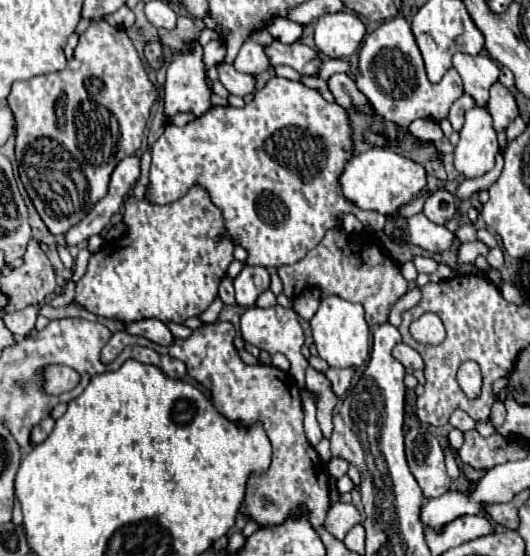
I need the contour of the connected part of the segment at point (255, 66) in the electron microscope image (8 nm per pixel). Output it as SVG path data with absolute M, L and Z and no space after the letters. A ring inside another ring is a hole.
M259 30L255 34L251 34L245 44L241 46L233 66L239 70L239 72L247 72L247 74L261 74L265 72L271 62L269 62L269 56L265 54L265 48L271 46L275 42L275 38L271 36L269 30Z

